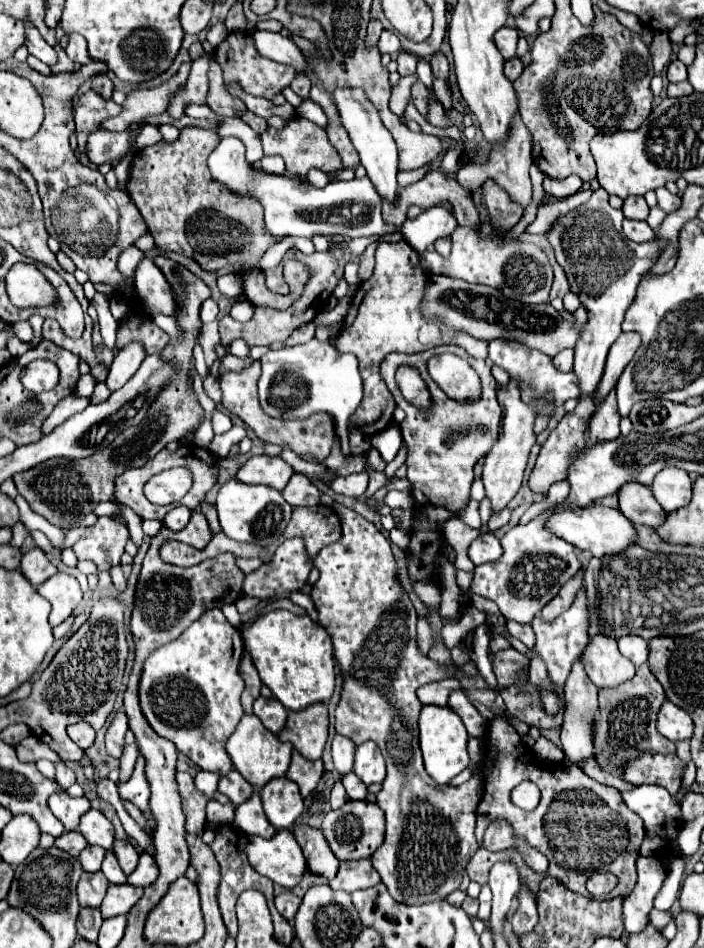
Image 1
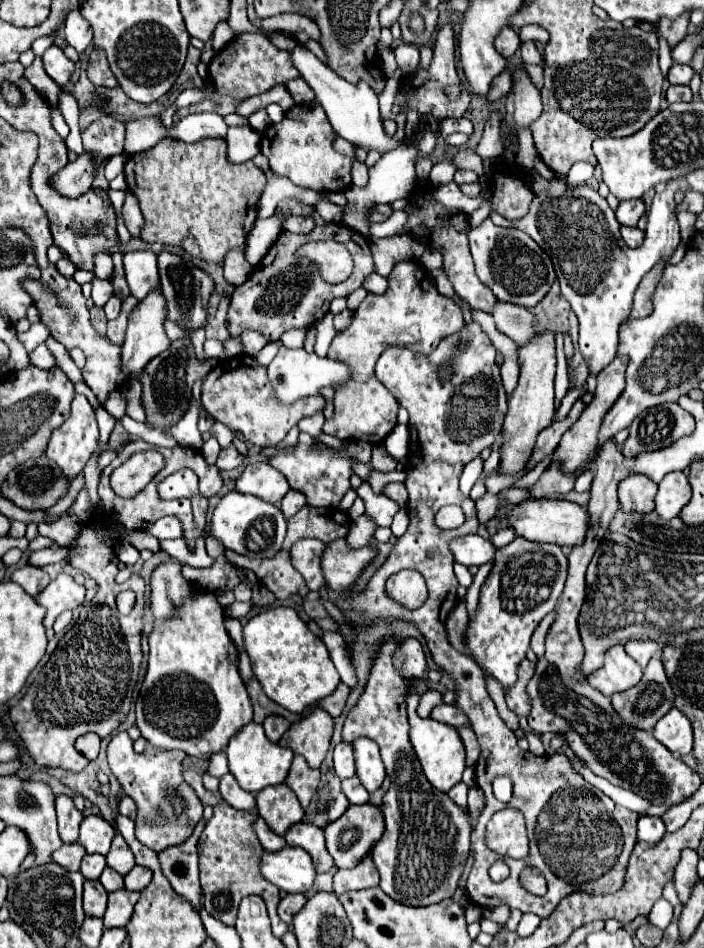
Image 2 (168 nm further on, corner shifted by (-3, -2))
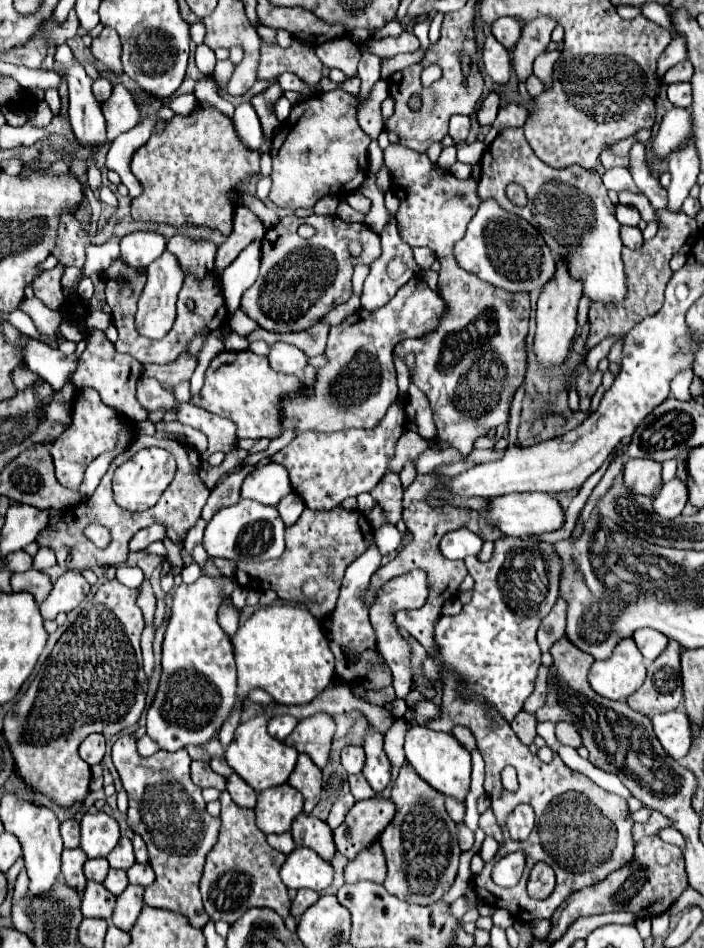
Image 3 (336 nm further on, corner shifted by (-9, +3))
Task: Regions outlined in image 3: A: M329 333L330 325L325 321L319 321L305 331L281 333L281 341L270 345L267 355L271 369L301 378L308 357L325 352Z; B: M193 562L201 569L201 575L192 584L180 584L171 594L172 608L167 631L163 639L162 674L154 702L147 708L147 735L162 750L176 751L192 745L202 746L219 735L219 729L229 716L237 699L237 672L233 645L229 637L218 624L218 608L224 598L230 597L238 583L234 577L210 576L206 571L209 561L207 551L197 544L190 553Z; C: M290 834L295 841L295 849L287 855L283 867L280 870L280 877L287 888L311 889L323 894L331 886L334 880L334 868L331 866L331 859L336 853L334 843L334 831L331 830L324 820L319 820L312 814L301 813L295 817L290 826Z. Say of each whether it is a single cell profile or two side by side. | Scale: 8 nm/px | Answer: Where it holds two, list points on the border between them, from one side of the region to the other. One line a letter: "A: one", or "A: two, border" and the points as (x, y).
A: two, border (281, 341), (296, 345), (308, 356)
B: one
C: two, border (296, 847), (308, 847), (330, 863)

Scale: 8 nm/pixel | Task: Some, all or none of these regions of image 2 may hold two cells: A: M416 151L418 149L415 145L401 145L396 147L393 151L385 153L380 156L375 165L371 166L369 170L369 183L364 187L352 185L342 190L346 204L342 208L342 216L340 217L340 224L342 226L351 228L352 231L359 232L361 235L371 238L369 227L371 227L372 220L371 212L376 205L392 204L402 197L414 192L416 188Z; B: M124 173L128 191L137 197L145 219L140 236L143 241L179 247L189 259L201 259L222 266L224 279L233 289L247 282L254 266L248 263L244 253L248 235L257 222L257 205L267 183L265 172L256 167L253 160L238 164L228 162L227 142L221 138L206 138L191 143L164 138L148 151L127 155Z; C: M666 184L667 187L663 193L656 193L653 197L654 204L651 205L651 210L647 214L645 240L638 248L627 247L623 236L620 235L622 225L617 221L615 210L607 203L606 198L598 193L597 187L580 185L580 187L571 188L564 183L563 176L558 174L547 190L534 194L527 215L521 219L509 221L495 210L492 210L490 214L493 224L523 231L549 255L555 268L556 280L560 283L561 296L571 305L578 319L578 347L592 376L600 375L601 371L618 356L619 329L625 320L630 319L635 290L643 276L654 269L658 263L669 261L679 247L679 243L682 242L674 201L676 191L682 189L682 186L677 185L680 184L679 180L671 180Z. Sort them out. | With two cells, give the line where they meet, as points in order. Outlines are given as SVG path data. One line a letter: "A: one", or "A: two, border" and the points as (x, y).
A: one
B: two, border (243, 254), (237, 249), (232, 249), (223, 259), (222, 266)
C: one

